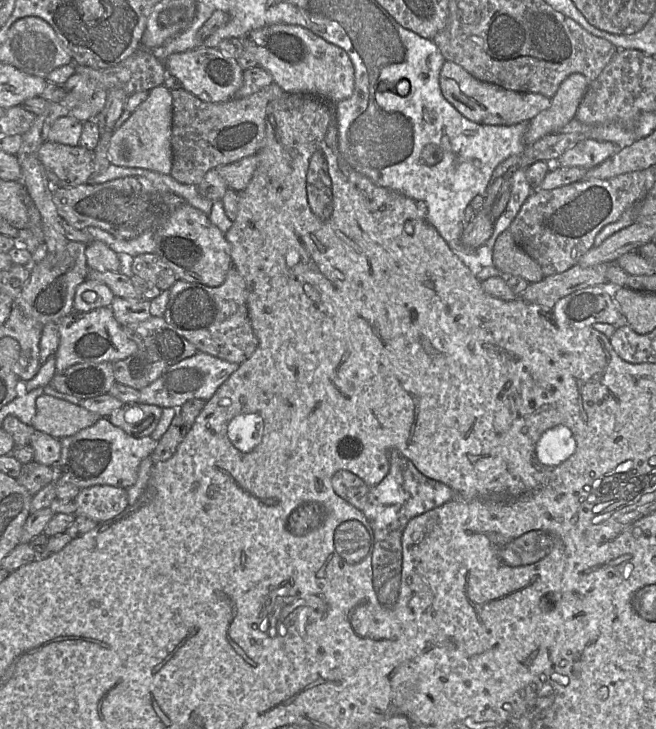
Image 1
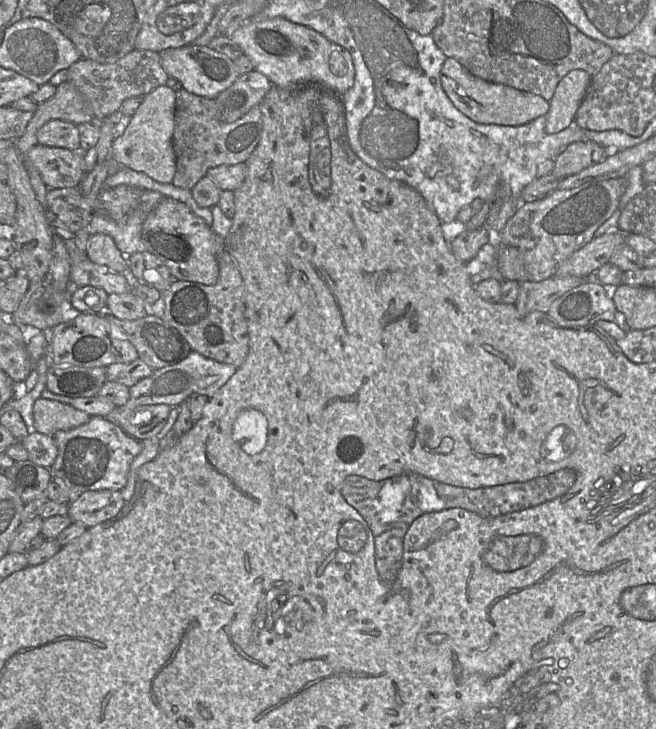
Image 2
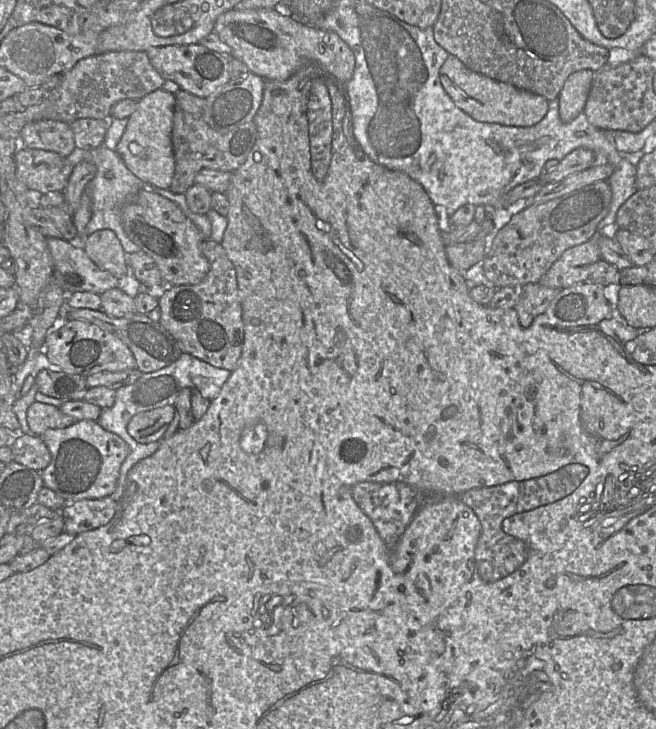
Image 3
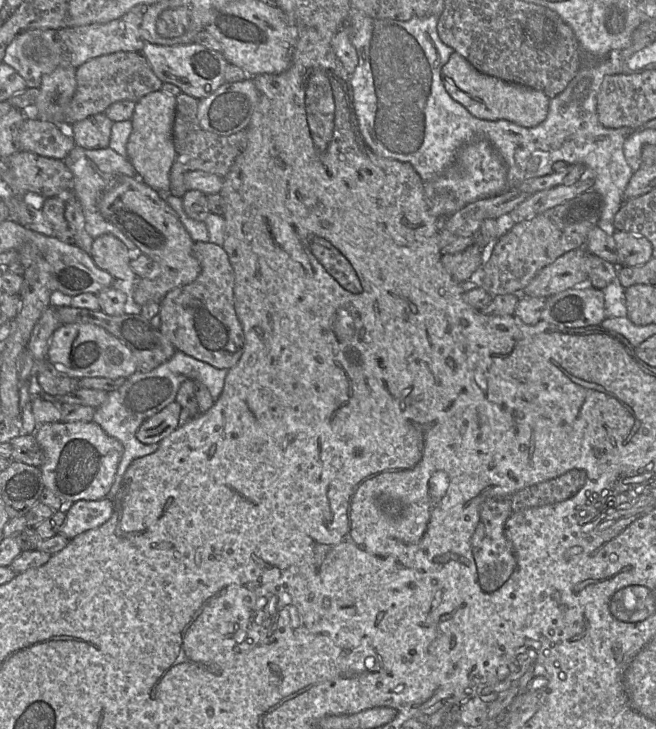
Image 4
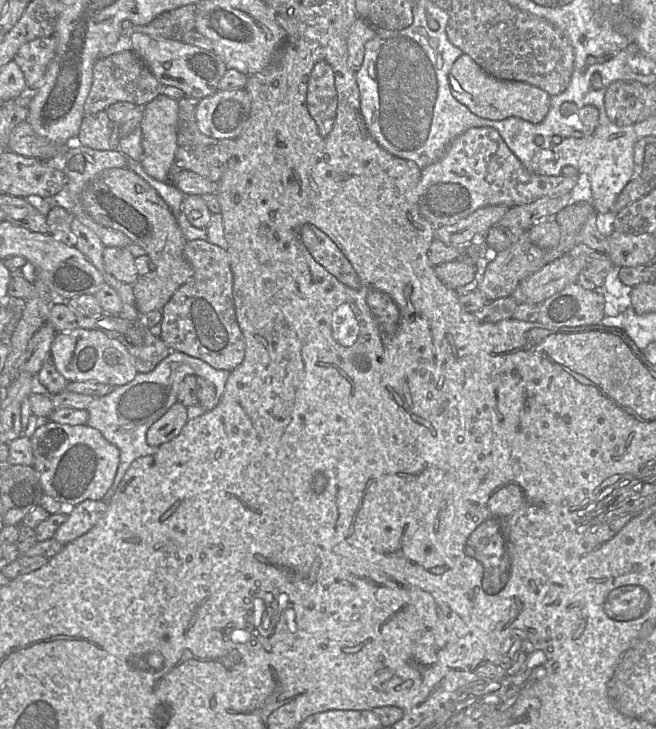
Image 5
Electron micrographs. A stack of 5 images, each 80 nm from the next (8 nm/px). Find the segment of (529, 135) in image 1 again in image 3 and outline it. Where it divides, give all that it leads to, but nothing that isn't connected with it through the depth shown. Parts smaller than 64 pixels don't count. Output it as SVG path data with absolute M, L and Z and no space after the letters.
M589 69L572 73L565 81L557 99L562 122L569 123L584 109L594 79Z

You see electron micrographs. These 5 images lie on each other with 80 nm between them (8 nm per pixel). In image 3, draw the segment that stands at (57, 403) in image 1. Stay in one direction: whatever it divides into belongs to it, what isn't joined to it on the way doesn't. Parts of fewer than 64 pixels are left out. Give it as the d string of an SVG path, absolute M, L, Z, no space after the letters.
M35 401L28 409L32 432L45 433L52 428L66 428L77 420L64 414L58 406Z

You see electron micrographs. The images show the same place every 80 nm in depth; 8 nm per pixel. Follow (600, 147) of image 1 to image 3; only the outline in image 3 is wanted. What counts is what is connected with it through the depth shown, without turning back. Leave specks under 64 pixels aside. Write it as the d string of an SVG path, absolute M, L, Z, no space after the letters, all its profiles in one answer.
M577 148L559 161L557 167L543 172L539 179L544 183L558 182L575 173L584 171L598 162L597 155L588 148Z

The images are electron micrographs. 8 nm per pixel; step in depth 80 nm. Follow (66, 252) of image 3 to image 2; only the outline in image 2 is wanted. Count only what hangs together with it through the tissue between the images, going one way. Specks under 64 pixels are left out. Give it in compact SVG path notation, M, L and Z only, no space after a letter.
M74 239L65 242L70 258L70 282L74 285L74 290L83 286L93 286L103 289L107 294L130 292L125 275L91 262L86 253L77 249Z

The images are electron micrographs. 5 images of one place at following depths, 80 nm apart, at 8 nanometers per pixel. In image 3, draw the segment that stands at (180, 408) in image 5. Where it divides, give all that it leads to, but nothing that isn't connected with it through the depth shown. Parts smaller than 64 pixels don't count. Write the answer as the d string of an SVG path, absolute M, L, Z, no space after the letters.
M175 405L136 414L127 425L127 431L137 442L148 444L160 441L176 412Z

